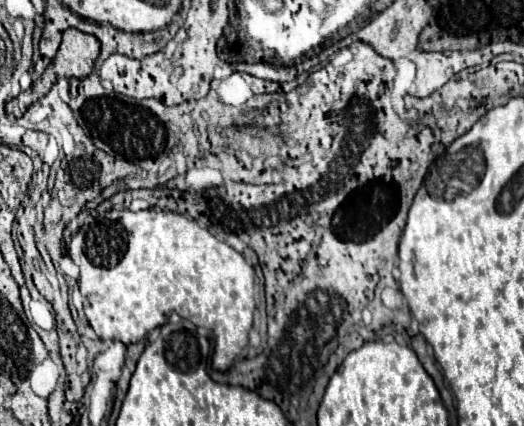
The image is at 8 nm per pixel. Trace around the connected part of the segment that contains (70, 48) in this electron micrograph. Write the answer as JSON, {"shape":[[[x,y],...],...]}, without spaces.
{"shape":[[[68,28],[62,34],[62,44],[52,64],[58,78],[86,78],[100,54],[100,42],[92,34]]]}

